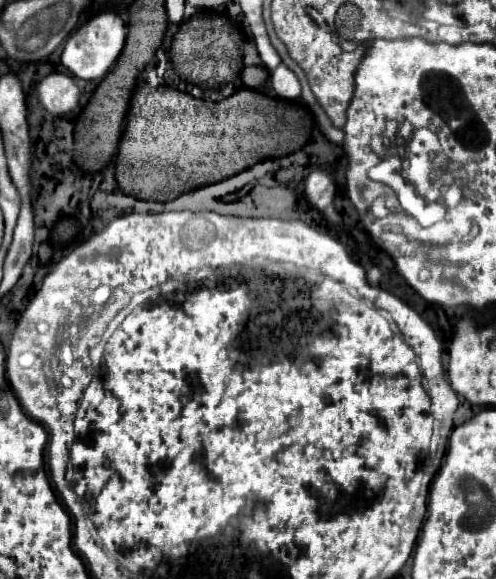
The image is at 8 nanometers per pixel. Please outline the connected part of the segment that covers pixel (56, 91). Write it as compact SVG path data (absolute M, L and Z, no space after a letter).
M55 72L37 84L37 96L45 110L53 114L69 114L79 106L81 90L69 74Z

